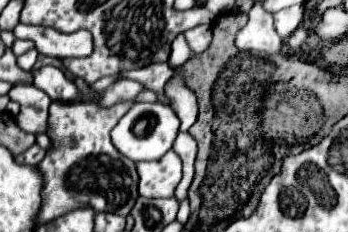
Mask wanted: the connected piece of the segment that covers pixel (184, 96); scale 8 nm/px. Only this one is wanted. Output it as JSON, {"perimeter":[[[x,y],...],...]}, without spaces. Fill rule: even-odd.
{"perimeter":[[[180,68],[174,70],[174,76],[170,78],[170,82],[166,84],[166,94],[172,100],[172,110],[178,114],[180,118],[180,130],[188,130],[196,116],[198,116],[198,104],[196,104],[196,96],[190,88],[186,88],[184,78],[180,74]]]}

